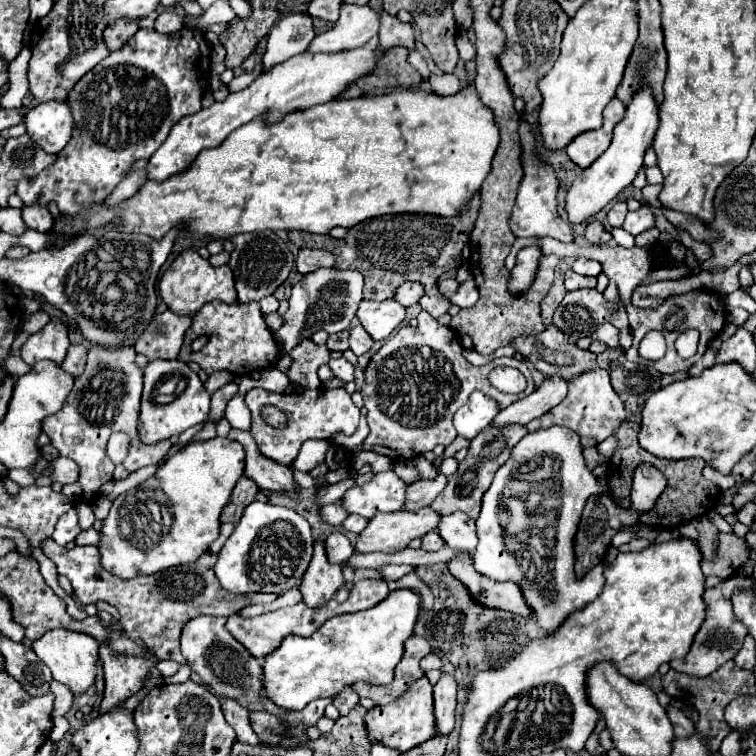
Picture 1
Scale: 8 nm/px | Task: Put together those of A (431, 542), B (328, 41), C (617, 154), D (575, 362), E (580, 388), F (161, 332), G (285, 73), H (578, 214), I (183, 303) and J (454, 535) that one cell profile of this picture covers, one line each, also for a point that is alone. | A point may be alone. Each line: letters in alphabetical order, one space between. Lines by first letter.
A
B
C H
D
E
F
G
I
J

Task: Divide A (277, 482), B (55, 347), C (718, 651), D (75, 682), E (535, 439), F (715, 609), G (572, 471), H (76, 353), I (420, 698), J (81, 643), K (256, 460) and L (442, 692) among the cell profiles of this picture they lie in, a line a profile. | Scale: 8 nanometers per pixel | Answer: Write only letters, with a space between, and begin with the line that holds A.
A K
B
C F
D J
E G
H
I
L

